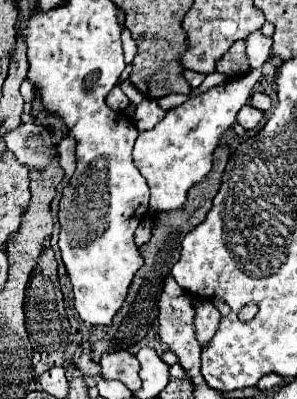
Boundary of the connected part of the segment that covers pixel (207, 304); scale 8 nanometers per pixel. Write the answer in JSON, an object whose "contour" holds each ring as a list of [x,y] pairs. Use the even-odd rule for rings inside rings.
{"contour":[[[195,298],[195,300],[193,300],[193,306],[195,306],[195,310],[197,310],[197,316],[195,316],[197,340],[199,340],[201,344],[205,344],[205,342],[209,342],[209,338],[213,338],[213,334],[217,332],[221,314],[219,314],[219,310],[213,306],[211,300]]]}

